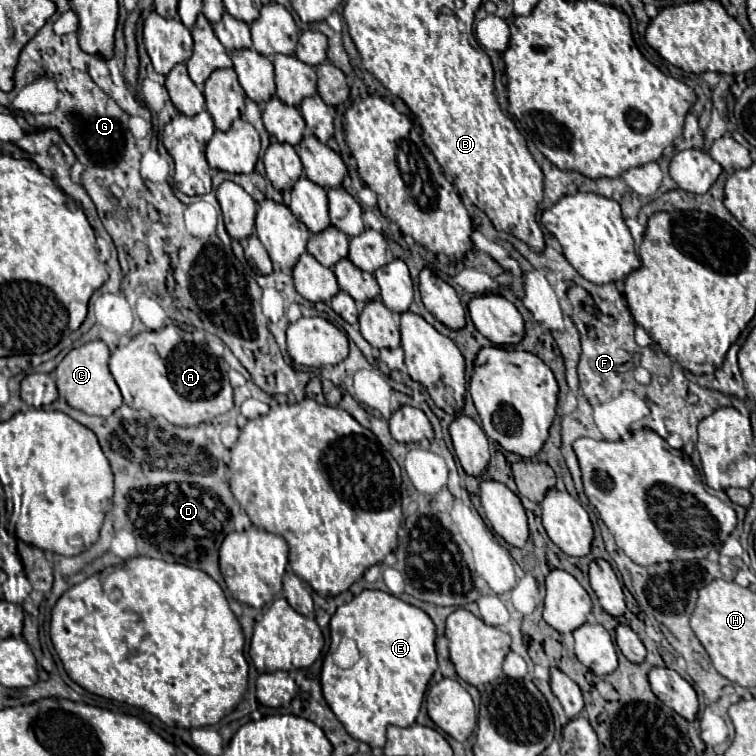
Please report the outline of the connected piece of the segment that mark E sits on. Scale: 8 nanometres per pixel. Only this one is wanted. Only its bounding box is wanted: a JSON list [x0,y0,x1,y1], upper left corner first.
[320,589,438,749]

